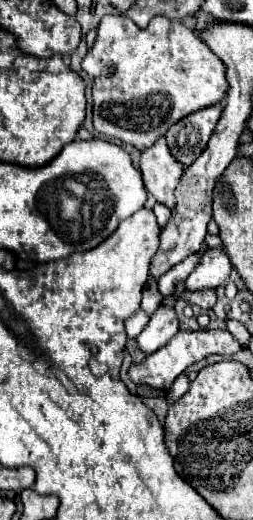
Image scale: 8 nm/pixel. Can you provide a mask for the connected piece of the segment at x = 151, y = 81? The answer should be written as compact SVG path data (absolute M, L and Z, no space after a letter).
M104 17L98 25L98 39L94 47L82 59L82 69L90 79L94 79L94 129L100 135L130 143L140 151L150 147L178 119L220 103L228 93L226 65L222 65L222 59L214 55L190 27L186 27L182 21L170 21L168 17L154 17L146 29L140 29L126 17Z

